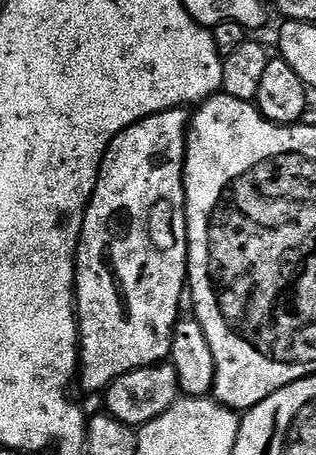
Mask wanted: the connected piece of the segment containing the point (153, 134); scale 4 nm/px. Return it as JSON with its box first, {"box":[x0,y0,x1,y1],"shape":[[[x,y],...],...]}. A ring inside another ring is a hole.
{"box":[75,109,191,392],"shape":[[[188,109],[168,110],[155,116],[147,116],[131,128],[119,132],[107,148],[97,173],[97,183],[89,198],[89,205],[81,218],[81,236],[77,239],[77,257],[75,259],[75,313],[79,335],[79,384],[89,392],[101,392],[121,375],[144,366],[156,366],[164,363],[171,352],[173,330],[179,321],[181,293],[187,290],[189,273],[189,229],[185,223],[185,143],[189,132],[191,114]]]}

